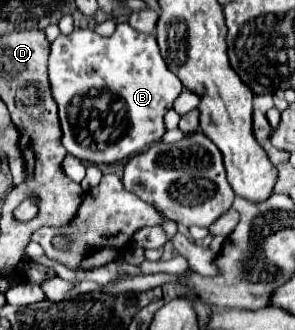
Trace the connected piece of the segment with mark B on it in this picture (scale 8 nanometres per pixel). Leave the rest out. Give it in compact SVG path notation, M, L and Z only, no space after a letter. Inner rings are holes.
M126 21L118 23L114 35L110 37L100 37L90 29L76 29L72 35L60 35L52 43L48 75L52 83L52 95L60 107L60 123L64 133L62 145L68 149L68 153L94 165L124 161L158 141L164 135L164 115L172 109L174 99L182 91L182 83L162 61L156 37L132 29ZM86 127L90 127L92 131L98 127L98 133L84 133Z

